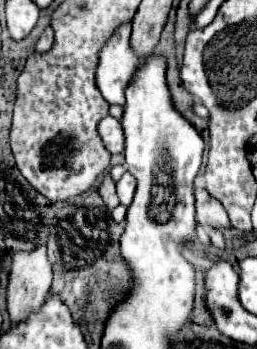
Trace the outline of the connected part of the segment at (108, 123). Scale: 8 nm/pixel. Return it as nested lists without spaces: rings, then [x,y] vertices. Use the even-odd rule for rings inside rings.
[[[104,117],[98,125],[98,133],[104,141],[104,147],[110,151],[110,153],[118,154],[124,151],[124,133],[122,133],[122,125],[118,119],[114,117]]]

